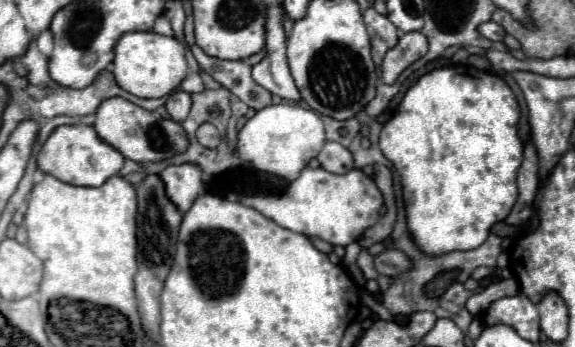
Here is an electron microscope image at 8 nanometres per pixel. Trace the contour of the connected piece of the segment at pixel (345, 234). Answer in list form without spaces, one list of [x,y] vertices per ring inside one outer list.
[[[304,169],[302,175],[290,183],[290,189],[284,195],[256,195],[240,197],[248,207],[258,209],[262,215],[286,227],[290,231],[320,237],[332,245],[346,247],[352,241],[358,241],[360,235],[380,219],[380,207],[384,205],[382,193],[376,187],[374,179],[362,173],[362,169],[350,169],[344,175],[328,173],[326,169]]]

